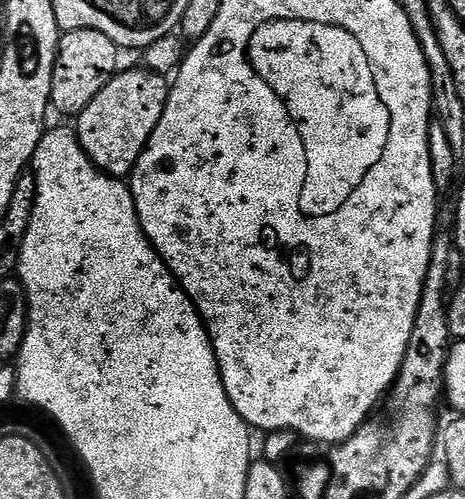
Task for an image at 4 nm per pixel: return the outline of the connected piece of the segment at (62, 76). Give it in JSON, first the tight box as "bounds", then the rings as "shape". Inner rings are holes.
{"bounds":[49,29,121,117],"shape":[[[77,29],[60,34],[59,48],[55,54],[55,68],[49,76],[51,95],[49,103],[63,115],[77,117],[105,89],[105,85],[120,70],[119,55],[121,49],[105,33],[97,33],[93,29]]]}

